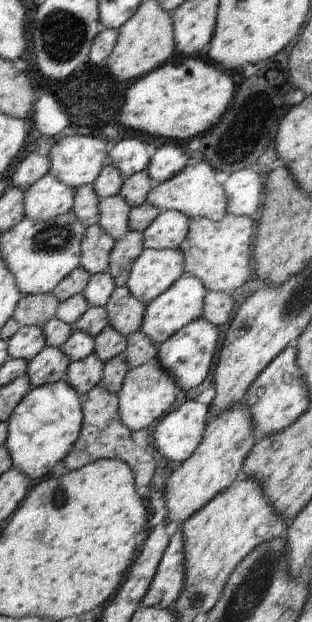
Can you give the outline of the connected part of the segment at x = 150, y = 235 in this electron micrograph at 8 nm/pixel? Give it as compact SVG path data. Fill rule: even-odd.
M177 210L162 211L142 233L146 249L178 249L191 219Z

